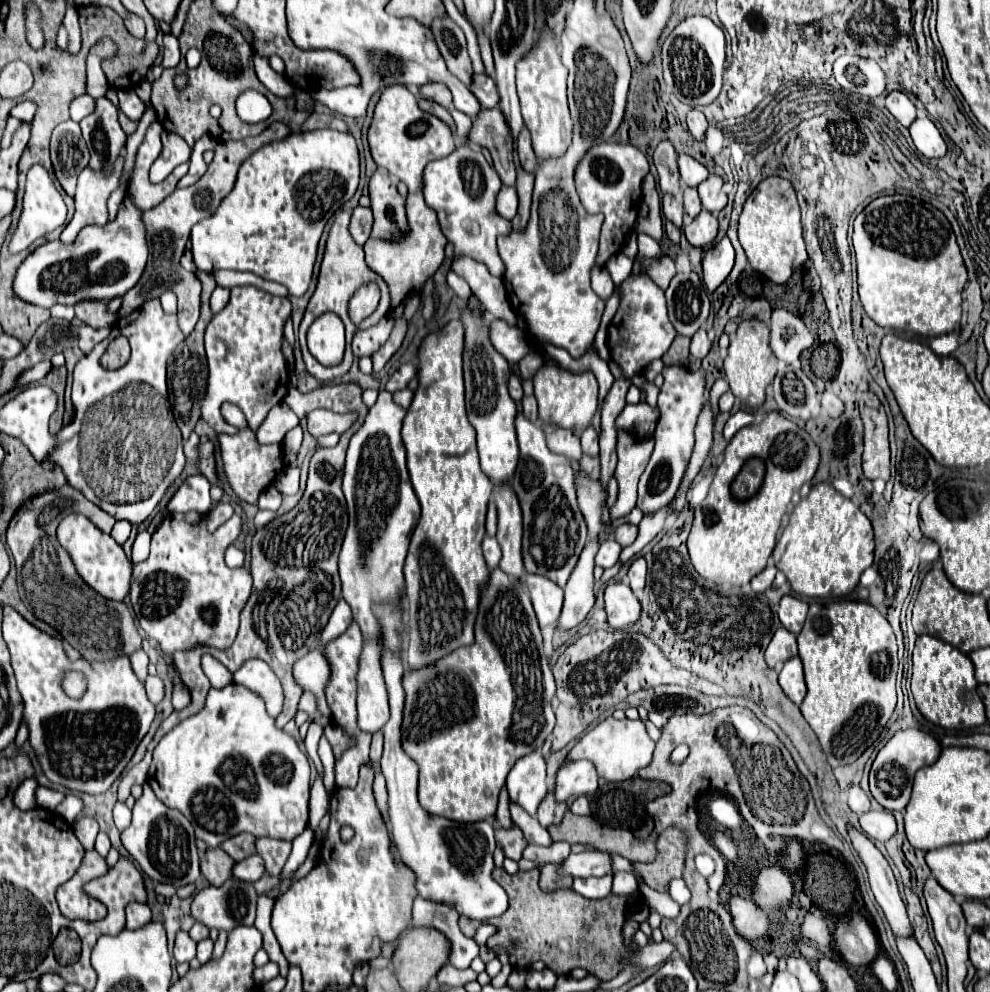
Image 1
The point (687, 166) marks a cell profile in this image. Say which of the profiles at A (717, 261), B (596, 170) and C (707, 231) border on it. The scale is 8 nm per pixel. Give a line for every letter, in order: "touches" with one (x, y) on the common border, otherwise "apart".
A: apart
B: apart
C: apart

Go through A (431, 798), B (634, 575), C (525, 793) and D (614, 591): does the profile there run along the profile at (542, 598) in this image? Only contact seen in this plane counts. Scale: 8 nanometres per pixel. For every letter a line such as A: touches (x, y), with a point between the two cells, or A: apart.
A: touches (531, 602)
B: apart
C: apart
D: apart

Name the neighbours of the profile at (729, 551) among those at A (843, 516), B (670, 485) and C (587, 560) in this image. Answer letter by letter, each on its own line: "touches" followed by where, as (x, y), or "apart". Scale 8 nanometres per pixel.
A: touches (772, 551)
B: apart
C: apart

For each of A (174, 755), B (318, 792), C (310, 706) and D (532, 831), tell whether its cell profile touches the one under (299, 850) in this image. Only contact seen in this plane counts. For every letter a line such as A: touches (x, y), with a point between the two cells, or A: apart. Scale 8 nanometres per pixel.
A: touches (299, 834)
B: touches (311, 832)
C: apart
D: apart

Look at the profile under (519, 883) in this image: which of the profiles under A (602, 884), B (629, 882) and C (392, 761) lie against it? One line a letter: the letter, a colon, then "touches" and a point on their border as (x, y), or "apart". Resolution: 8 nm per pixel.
A: touches (589, 898)
B: touches (624, 894)
C: touches (499, 883)

